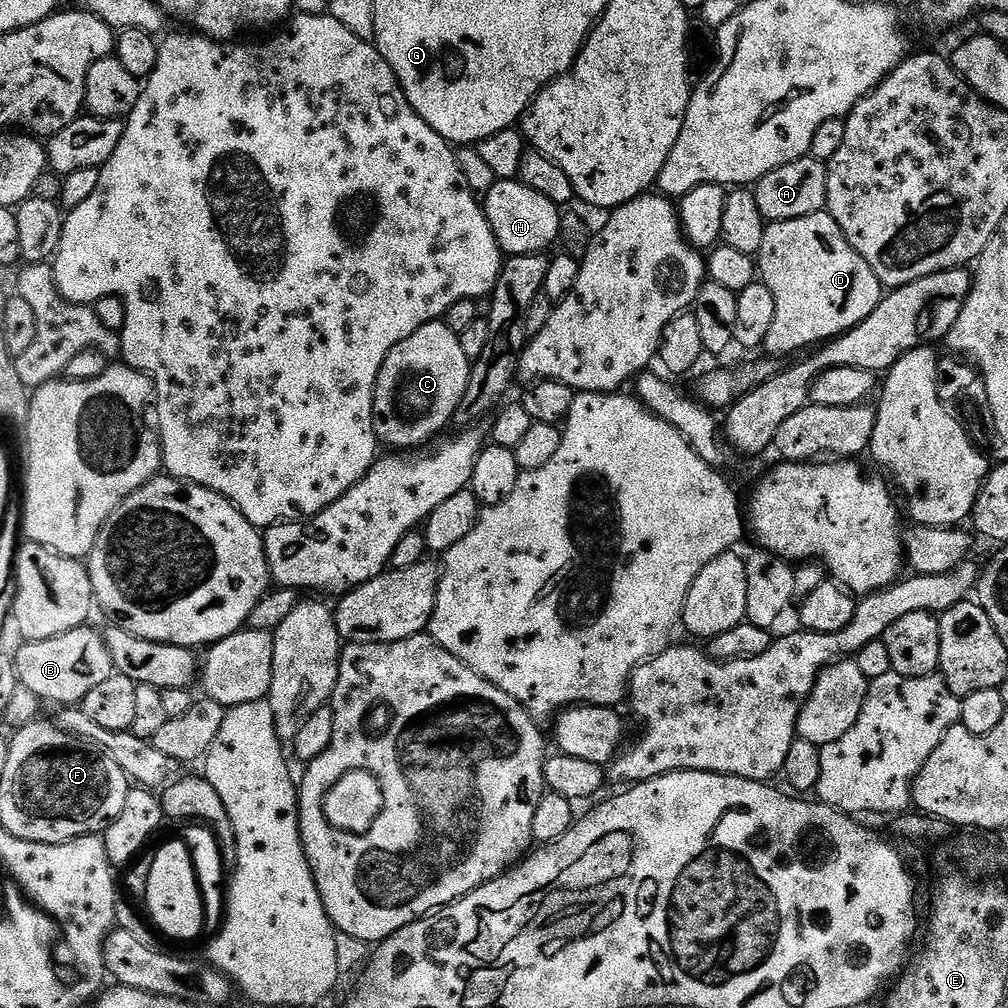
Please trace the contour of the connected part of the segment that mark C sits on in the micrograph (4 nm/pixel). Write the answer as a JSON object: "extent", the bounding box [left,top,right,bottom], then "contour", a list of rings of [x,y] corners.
{"extent":[372,320,472,450],"contour":[[[435,320],[422,326],[422,330],[414,330],[414,334],[406,338],[406,342],[398,342],[398,346],[394,346],[390,354],[386,354],[386,362],[382,362],[382,370],[376,379],[376,389],[372,395],[374,402],[372,421],[377,441],[381,445],[389,444],[392,447],[389,449],[392,450],[416,450],[435,441],[437,439],[435,436],[448,423],[451,425],[456,413],[459,412],[471,373],[472,364],[462,350],[459,335],[450,331],[443,322]]]}

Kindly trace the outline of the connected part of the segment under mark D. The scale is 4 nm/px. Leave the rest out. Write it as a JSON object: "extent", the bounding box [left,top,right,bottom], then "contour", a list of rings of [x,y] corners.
{"extent":[758,210,882,358],"contour":[[[826,210],[806,218],[769,223],[758,257],[758,276],[774,294],[774,322],[763,347],[772,358],[785,358],[791,352],[841,336],[861,324],[882,299],[882,285],[874,270],[850,246],[846,234]]]}

